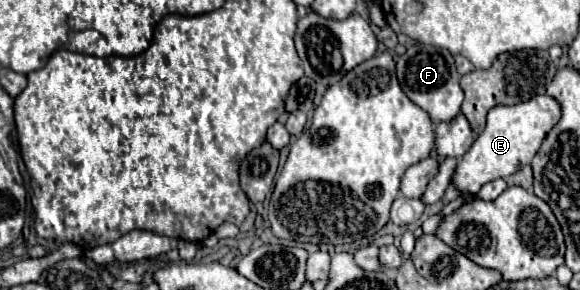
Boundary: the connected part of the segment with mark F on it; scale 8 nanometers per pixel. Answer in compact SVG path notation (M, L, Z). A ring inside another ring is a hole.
M422 43L410 47L402 57L398 57L396 77L398 77L400 87L406 93L406 97L412 103L416 103L418 107L422 107L430 115L432 123L452 121L452 117L456 117L460 113L464 93L460 89L460 75L456 71L454 57L446 49L422 45Z

